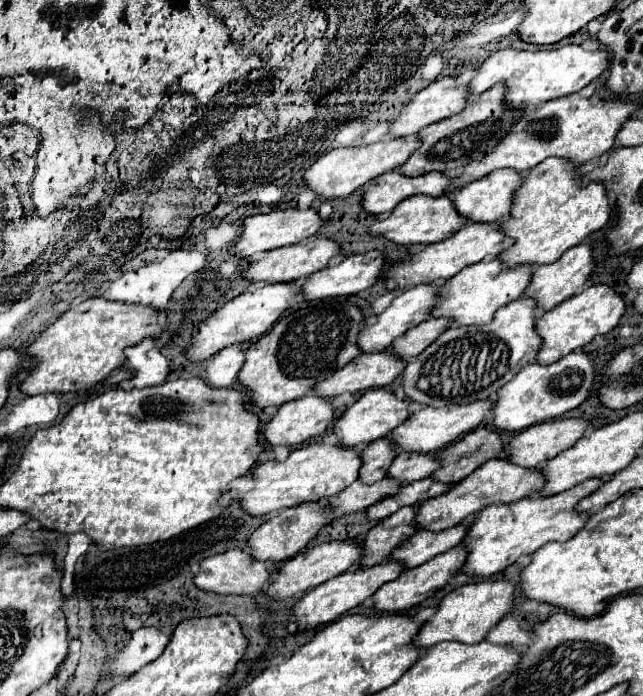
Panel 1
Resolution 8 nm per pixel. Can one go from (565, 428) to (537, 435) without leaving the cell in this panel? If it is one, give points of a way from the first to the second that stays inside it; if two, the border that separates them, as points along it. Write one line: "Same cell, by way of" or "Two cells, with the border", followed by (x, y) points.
Same cell, by way of (552, 431)

